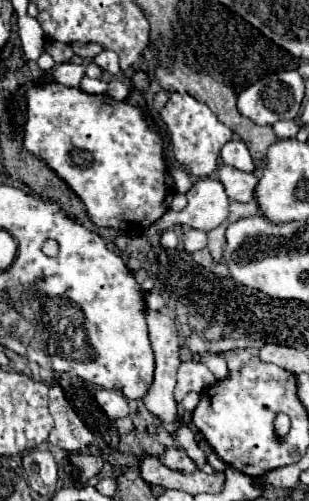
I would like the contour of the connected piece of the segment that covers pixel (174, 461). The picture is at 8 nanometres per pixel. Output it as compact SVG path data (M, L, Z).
M177 448L167 450L165 454L161 454L161 458L163 458L163 462L167 462L167 466L171 466L173 470L183 470L183 472L197 470L197 466L193 464L193 460L191 460L183 450L177 450Z

